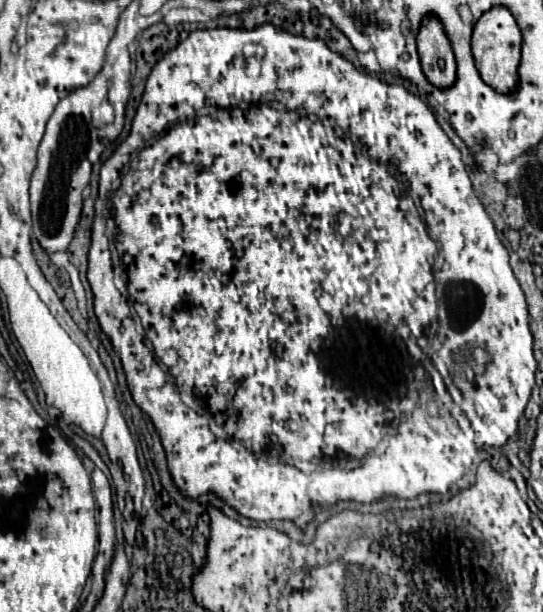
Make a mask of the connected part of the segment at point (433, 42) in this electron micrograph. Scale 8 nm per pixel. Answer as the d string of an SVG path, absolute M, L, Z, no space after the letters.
M426 18L416 40L426 78L440 90L450 88L456 82L456 62L442 24L436 18Z

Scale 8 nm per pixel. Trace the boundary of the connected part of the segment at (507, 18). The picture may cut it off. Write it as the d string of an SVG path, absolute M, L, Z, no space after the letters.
M496 6L482 14L482 18L474 24L472 32L472 56L476 60L476 70L480 78L500 94L510 94L518 88L518 64L520 64L520 44L522 34L520 28L510 14L508 8Z

